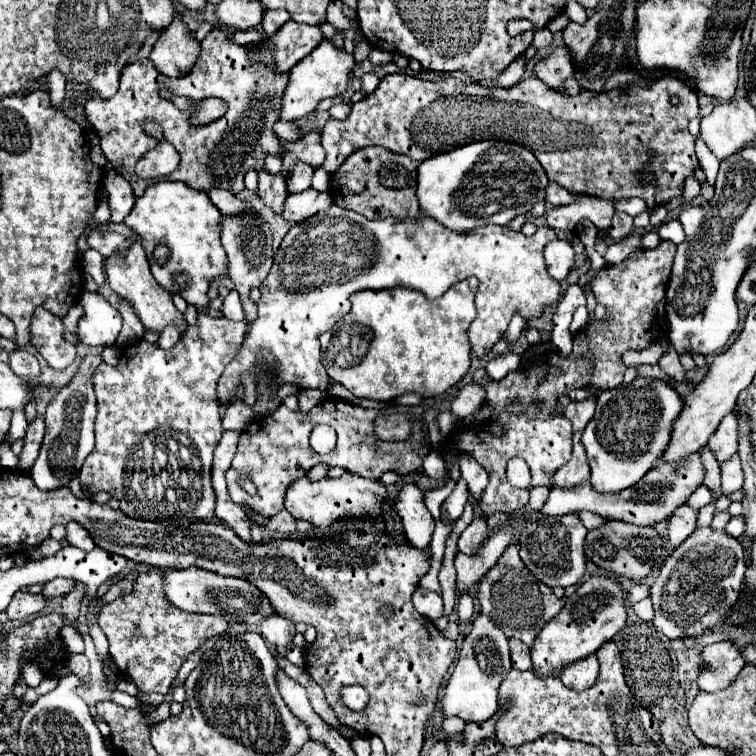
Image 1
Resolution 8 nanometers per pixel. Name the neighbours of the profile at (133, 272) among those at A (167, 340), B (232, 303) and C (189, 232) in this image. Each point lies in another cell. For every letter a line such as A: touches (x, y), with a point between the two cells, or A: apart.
A: touches (172, 325)
B: apart
C: touches (150, 269)

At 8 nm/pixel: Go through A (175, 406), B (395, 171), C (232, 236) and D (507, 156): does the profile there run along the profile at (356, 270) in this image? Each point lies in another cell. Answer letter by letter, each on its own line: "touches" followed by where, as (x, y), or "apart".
A: touches (227, 365)
B: touches (373, 219)
C: touches (269, 269)
D: touches (461, 231)

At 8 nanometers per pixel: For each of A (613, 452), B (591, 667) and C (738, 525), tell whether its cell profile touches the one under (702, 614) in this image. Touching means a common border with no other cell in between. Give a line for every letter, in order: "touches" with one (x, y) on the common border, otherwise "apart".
A: apart
B: apart
C: touches (730, 534)

